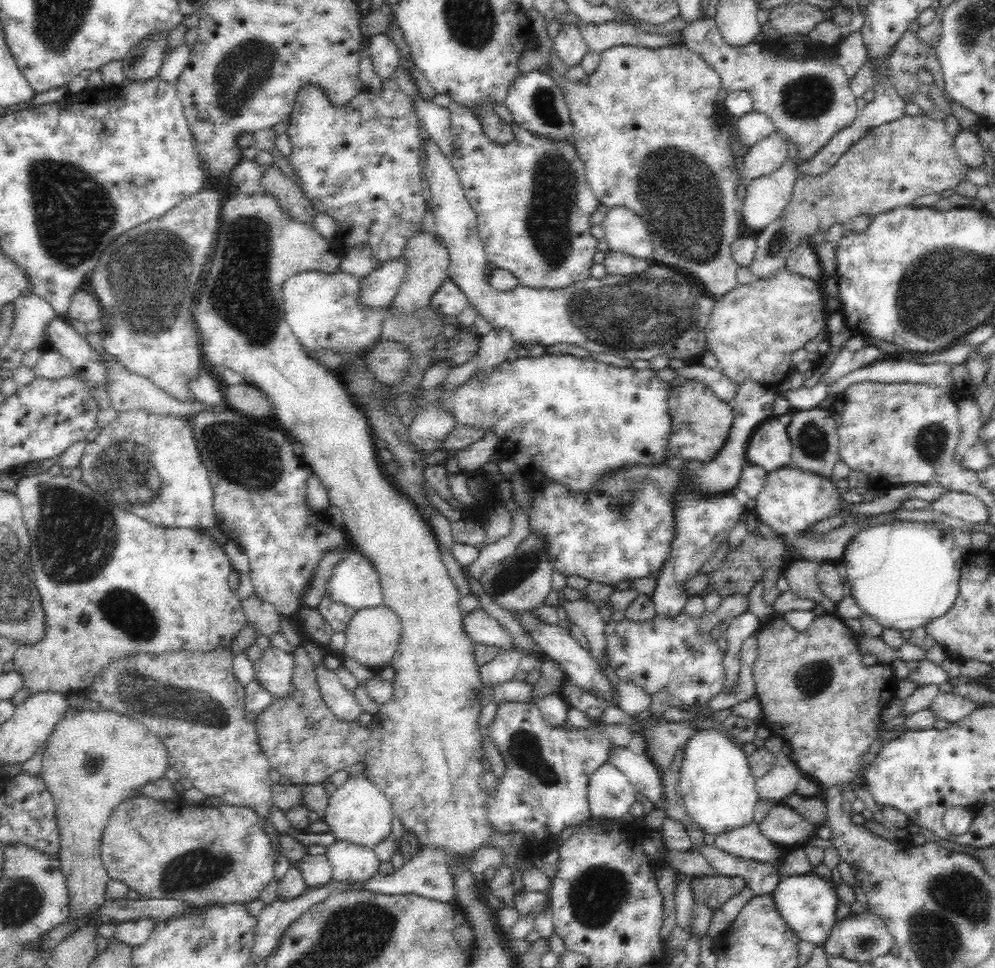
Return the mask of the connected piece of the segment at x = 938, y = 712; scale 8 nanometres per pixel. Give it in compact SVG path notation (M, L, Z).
M939 692L928 706L928 709L937 718L948 720L950 723L958 722L976 708L978 706L974 701L958 694L946 692Z

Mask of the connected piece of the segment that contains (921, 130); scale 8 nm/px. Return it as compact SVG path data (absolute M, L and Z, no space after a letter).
M926 114L904 115L898 120L872 128L864 138L852 144L840 160L828 172L820 176L800 174L792 188L790 202L782 214L768 226L755 233L756 250L749 264L753 278L761 279L773 275L787 263L790 253L802 239L810 239L818 230L826 231L834 223L849 228L851 220L865 214L874 215L903 206L912 206L914 200L925 194L940 194L943 190L955 188L965 178L967 166L961 161L953 145L954 138L946 132L944 120L932 119Z

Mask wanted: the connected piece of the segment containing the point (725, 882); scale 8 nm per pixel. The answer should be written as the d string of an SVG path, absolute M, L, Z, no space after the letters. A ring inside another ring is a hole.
M714 875L704 878L693 877L693 896L698 903L708 903L714 912L724 902L739 894L747 886L740 876Z

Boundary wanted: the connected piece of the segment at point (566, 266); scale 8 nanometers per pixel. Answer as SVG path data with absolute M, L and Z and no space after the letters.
M454 101L449 104L452 158L463 191L477 214L476 229L484 245L487 262L514 273L518 284L530 288L562 288L589 279L594 264L598 239L590 229L590 216L598 210L600 201L594 196L585 177L585 166L578 156L575 143L537 136L521 128L504 103L494 103L491 109L512 129L514 138L498 144L486 137L476 111Z

